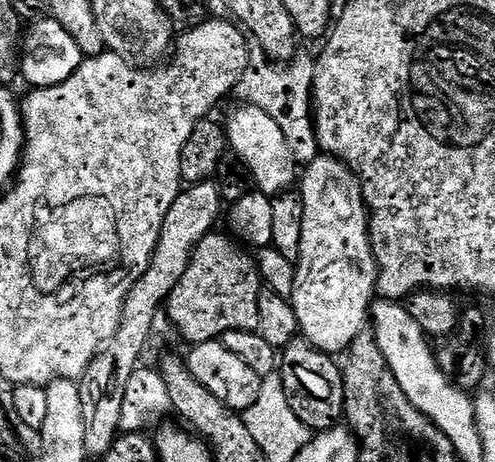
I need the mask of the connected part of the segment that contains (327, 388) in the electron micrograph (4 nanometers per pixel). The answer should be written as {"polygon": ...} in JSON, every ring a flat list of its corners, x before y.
{"polygon":[[298,338,280,353,279,375,284,392,295,418,311,430,332,428,345,411,345,378,332,355,323,353,304,338]]}

